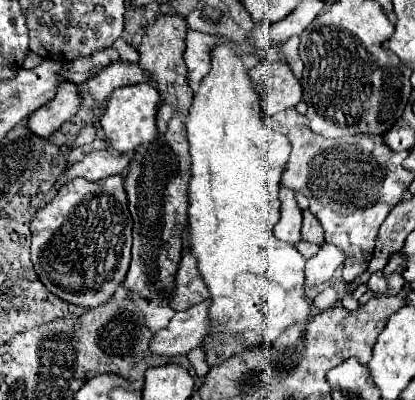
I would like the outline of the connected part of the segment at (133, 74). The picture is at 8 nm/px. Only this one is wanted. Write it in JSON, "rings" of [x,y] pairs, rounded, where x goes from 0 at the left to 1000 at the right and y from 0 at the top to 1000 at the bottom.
{"rings":[[[282,153],[258,163],[258,173],[243,173],[229,193],[214,193],[200,203],[200,213],[186,213],[195,253],[224,248],[224,253],[248,253],[258,248],[272,223],[301,218],[301,213],[325,213],[325,208],[354,208],[354,183],[335,163],[316,163],[306,153]]]}

